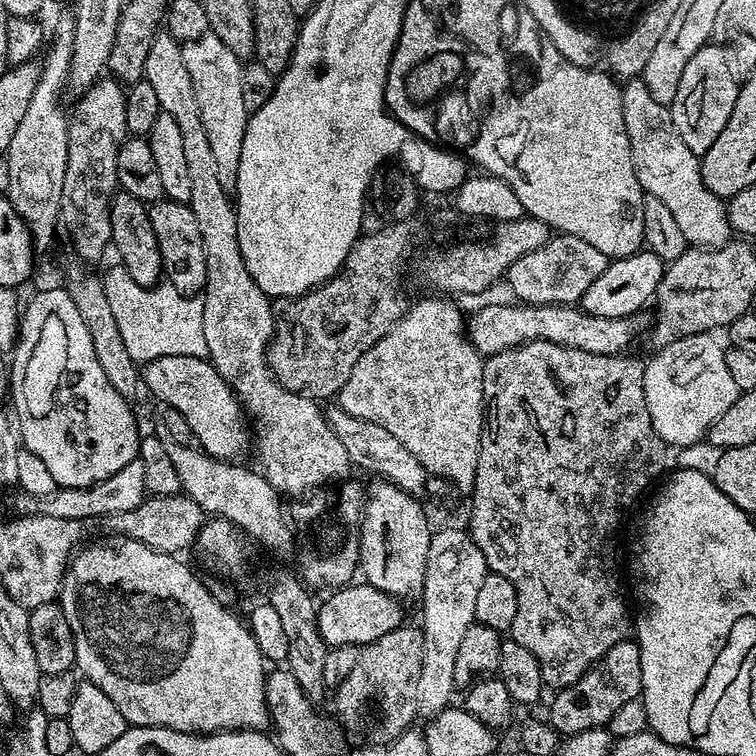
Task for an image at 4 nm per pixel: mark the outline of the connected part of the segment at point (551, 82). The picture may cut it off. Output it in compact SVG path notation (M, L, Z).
M539 33L534 35L534 40L532 34L523 36L519 47L533 52L538 58L540 80L536 88L524 95L524 104L512 104L508 112L500 112L492 124L484 127L484 133L473 139L468 148L473 162L480 167L481 173L505 180L523 211L541 220L549 229L580 236L612 260L621 260L641 251L645 247L642 213L646 193L634 170L620 97L621 85L607 71L595 72L595 67L571 64L560 52L552 52L551 40L544 39Z

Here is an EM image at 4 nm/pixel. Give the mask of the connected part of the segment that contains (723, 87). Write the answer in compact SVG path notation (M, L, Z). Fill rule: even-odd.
M709 42L686 62L682 70L682 82L678 82L678 94L674 94L674 102L670 105L674 130L678 130L678 138L690 146L690 150L701 158L714 146L718 134L726 130L726 122L730 122L730 114L734 114L734 102L740 93L740 84L730 74L730 66L726 66L724 49L715 42Z

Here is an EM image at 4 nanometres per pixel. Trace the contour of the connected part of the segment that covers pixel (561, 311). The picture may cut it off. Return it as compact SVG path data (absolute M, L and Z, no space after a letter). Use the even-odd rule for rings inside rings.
M523 302L512 304L488 304L473 314L467 321L466 335L476 347L476 351L489 357L495 352L504 352L507 348L516 348L520 344L529 344L532 340L549 340L555 344L564 344L568 348L578 348L587 352L615 356L623 353L632 340L632 323L629 317L602 318L591 316L576 306L559 304L541 304L529 306Z

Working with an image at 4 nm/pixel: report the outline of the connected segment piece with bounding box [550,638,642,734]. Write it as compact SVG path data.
M625 638L609 646L602 657L604 676L579 676L567 688L561 688L552 700L552 717L550 723L561 734L573 734L588 728L599 728L607 725L612 715L623 704L637 699L642 686L642 662L640 661L640 645L635 639Z

